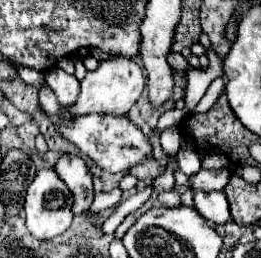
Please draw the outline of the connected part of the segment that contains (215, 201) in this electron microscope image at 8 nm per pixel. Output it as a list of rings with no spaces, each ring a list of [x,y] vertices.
[[[194,191],[194,207],[198,209],[198,213],[216,225],[222,225],[230,219],[230,209],[228,209],[228,201],[226,195],[220,191]]]

